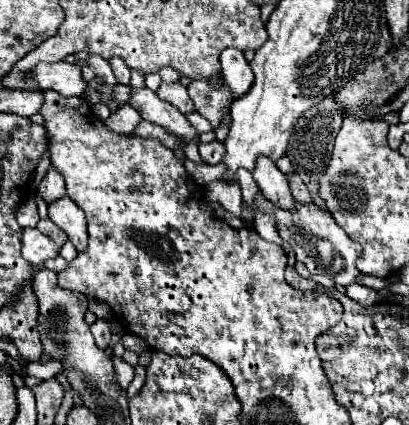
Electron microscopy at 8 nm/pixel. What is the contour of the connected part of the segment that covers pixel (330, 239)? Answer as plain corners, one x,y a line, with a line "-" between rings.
262,194
258,196
256,200
258,208
274,214
276,218
276,224
278,224
278,234
282,240
286,240
294,252
296,252
296,258
306,264
306,268
310,270
310,274
328,274
336,284
342,284
342,286
348,286
352,282
358,282
360,276
364,276
358,268
356,268
356,258
362,256
362,246
358,246
358,242
350,240
348,234
334,222
334,218
320,210
318,206
302,206
302,204
296,204
298,206
298,212
292,214
288,210
282,210
278,206
274,206
272,202
268,202

